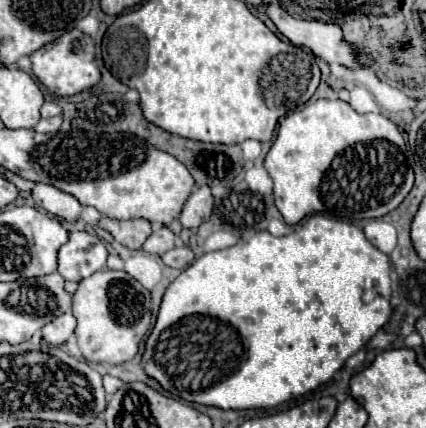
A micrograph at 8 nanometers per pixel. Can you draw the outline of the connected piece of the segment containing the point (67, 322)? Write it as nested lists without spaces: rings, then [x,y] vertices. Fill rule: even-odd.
[[[66,312],[66,314],[58,316],[56,320],[52,320],[50,324],[46,324],[42,328],[42,336],[48,344],[62,346],[68,342],[68,338],[74,336],[74,330],[76,330],[76,318],[72,312]]]

